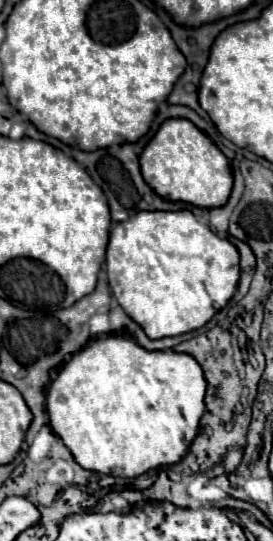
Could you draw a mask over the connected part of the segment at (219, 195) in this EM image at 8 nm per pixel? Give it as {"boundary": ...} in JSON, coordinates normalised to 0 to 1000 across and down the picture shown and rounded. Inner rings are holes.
{"boundary":[[[674,218],[608,222],[579,237],[571,251],[542,262],[513,288],[513,311],[549,348],[623,373],[689,373],[725,384],[799,384],[799,377],[828,377],[850,355],[857,329],[835,292],[747,244]]]}

